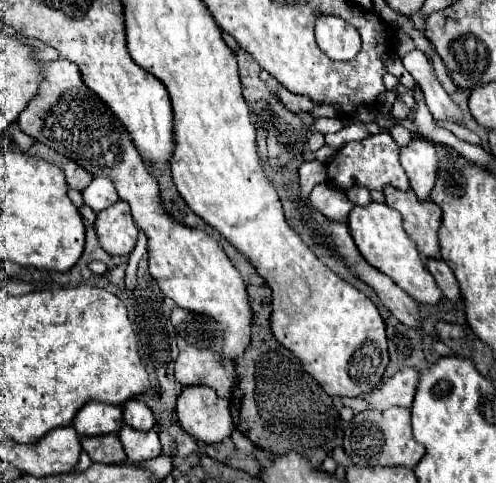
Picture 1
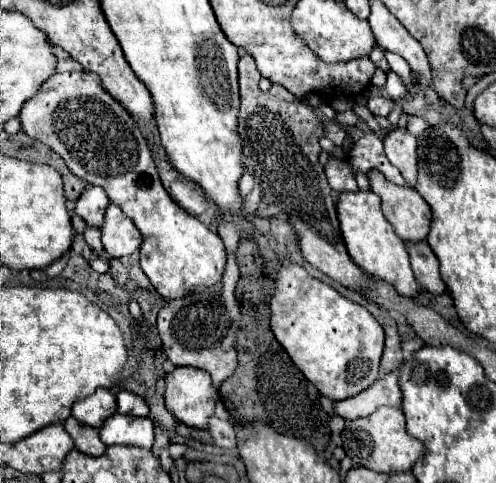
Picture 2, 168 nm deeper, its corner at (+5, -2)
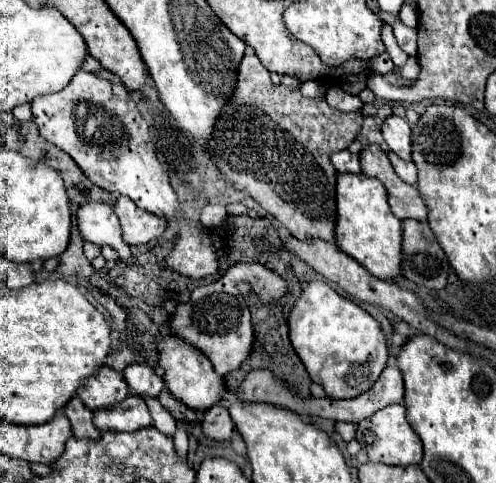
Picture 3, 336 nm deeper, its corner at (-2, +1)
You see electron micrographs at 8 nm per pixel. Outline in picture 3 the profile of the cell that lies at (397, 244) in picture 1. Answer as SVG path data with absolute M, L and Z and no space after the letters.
M337 175L337 233L339 249L367 267L371 275L383 281L401 277L401 223L389 209L387 191L381 181L365 175Z

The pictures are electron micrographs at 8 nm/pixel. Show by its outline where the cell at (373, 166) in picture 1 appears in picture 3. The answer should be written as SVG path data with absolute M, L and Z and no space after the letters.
M389 151L387 155L389 155L391 163L393 163L395 173L397 173L403 181L407 181L409 185L417 185L417 167L415 167L415 163L413 163L413 161L403 161L403 159L399 159L393 151Z

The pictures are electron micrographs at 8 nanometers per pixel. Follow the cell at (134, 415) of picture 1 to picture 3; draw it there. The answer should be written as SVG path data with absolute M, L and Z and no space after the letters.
M129 365L123 371L123 377L129 385L129 393L137 397L157 397L163 389L163 379L159 379L155 371L147 365Z

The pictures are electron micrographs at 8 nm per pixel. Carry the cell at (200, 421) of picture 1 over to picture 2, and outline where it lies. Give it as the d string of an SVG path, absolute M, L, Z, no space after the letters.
M176 366L164 376L164 382L166 408L176 416L176 420L194 428L206 428L218 402L218 392L214 390L208 372Z

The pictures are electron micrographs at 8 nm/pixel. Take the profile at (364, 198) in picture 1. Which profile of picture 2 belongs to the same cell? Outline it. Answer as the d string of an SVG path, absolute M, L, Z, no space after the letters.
M330 156L330 160L324 166L326 178L330 182L330 188L336 192L356 192L356 178L348 164L348 160L340 160L336 156Z

